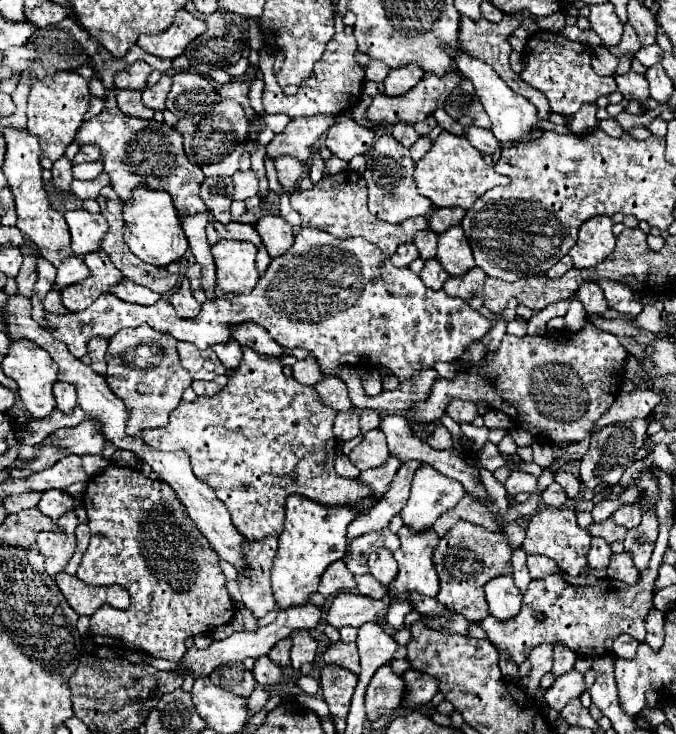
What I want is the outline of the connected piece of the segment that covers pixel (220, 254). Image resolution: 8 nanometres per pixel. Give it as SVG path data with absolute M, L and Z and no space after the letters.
M220 240L212 246L212 256L216 260L216 284L224 292L250 292L258 282L258 272L254 266L256 246L250 242Z

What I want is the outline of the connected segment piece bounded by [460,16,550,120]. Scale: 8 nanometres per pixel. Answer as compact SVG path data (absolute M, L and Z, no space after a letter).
M460 16L460 46L462 46L470 56L474 56L474 58L478 58L478 60L490 64L490 66L498 72L498 76L500 76L514 92L518 92L520 96L524 96L526 100L530 100L530 102L538 108L538 114L540 114L542 120L548 120L548 118L550 118L550 106L548 106L548 102L546 102L546 96L544 96L542 92L530 88L530 84L522 82L520 76L518 76L516 72L512 72L510 62L508 62L508 58L510 58L510 36L512 36L512 32L519 26L520 20L514 18L514 16L504 16L502 22L498 22L498 24L488 22L488 20L484 20L484 18L480 18L478 22L474 22L474 20L470 20L470 18Z

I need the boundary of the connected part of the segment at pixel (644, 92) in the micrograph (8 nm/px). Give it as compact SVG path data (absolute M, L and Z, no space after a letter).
M628 72L624 76L616 76L616 84L618 84L618 90L624 94L624 98L646 102L646 98L650 96L644 74Z

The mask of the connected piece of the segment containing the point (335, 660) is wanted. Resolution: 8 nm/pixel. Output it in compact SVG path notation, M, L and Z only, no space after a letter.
M336 642L332 646L328 646L322 654L320 654L324 664L336 664L342 666L354 674L360 672L360 662L358 662L358 650L354 642Z

